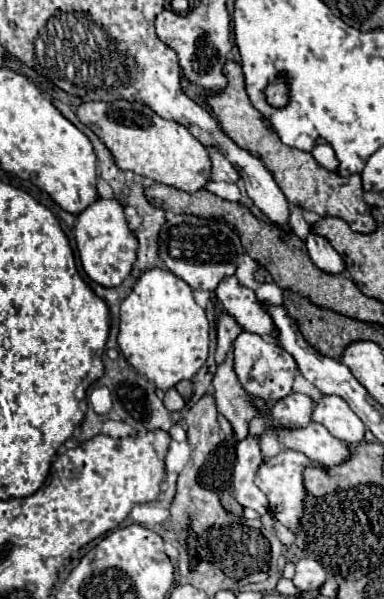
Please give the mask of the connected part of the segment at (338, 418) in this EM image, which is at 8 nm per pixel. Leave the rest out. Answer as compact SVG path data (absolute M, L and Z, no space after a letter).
M323 396L317 402L311 418L323 424L331 436L347 444L355 444L363 440L365 426L341 396Z

